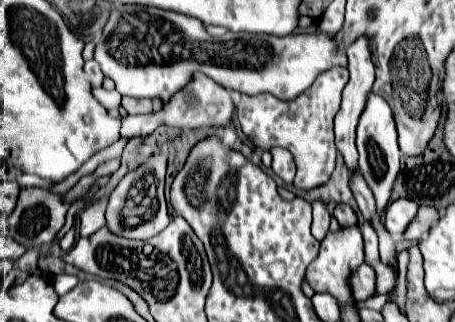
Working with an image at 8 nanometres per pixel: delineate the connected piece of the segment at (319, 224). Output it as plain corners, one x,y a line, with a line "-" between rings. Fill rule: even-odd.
316,201
312,203
312,209
314,209
314,221
312,221
312,235
322,241
328,233
328,227
330,227
330,213
326,211
326,205

